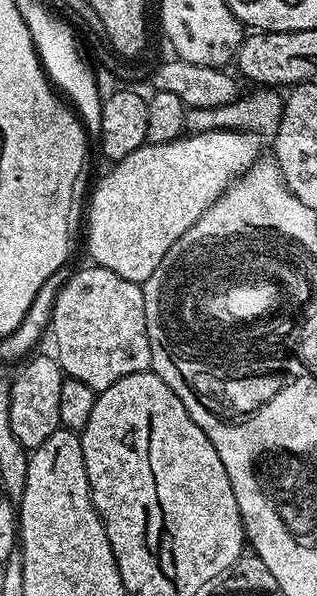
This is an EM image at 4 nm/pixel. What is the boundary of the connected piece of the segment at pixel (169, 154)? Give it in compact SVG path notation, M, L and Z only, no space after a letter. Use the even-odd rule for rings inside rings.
M218 129L199 131L188 137L165 144L146 142L135 153L116 160L98 181L89 199L89 224L85 227L85 243L96 266L111 269L111 273L119 273L119 277L132 283L145 283L159 269L159 261L163 261L167 249L176 247L187 229L202 219L207 208L263 155L262 140L252 132Z

